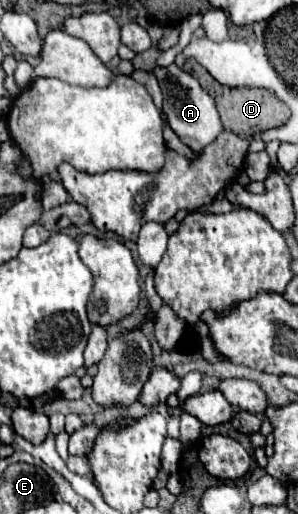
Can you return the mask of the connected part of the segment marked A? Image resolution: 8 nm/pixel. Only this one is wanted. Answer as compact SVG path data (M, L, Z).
M176 63L168 67L154 67L154 75L162 89L164 113L168 117L168 123L174 129L174 133L182 139L182 143L186 143L192 151L198 151L208 143L212 143L222 131L222 123L220 123L220 115L216 111L214 99L200 87L200 83L190 73L176 67Z

